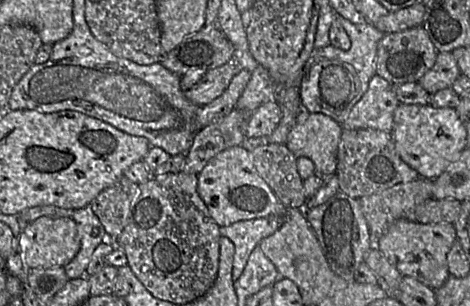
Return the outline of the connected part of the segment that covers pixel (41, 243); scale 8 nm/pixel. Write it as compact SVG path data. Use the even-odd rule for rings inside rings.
M39 217L24 224L21 234L22 258L28 268L65 266L81 245L72 218Z

